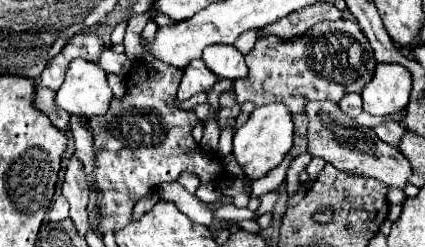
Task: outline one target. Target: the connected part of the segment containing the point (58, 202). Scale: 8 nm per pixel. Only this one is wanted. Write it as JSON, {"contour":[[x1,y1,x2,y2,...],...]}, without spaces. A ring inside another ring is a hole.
{"contour":[[60,195,53,201,52,206,48,209,46,219,50,222,58,222,66,219,68,216,69,203,62,195]]}

